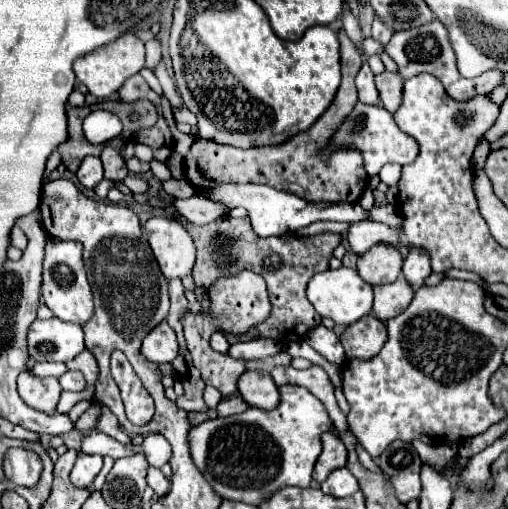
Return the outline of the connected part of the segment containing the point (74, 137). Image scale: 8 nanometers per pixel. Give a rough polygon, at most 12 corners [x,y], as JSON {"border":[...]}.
{"border":[[70,107],[68,141],[58,147],[68,171],[86,155],[98,155],[100,145],[86,141],[82,121],[90,107]]}

